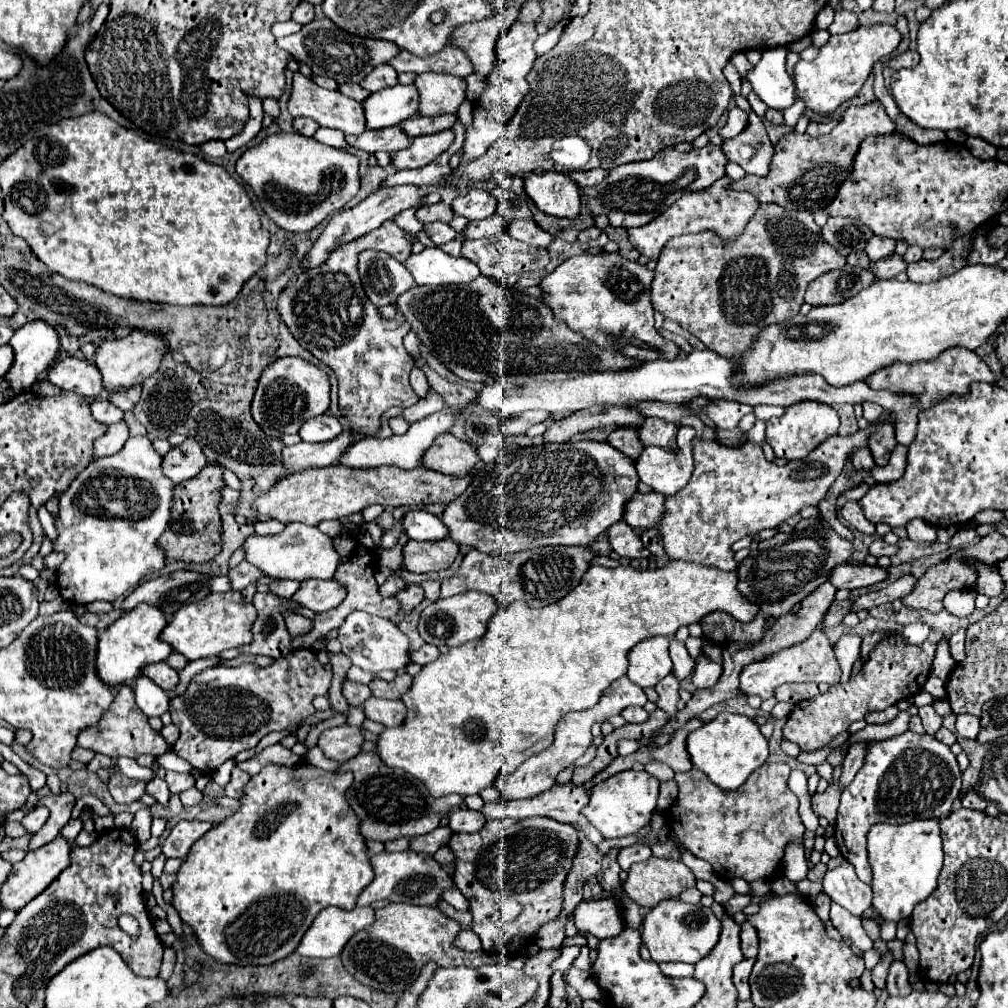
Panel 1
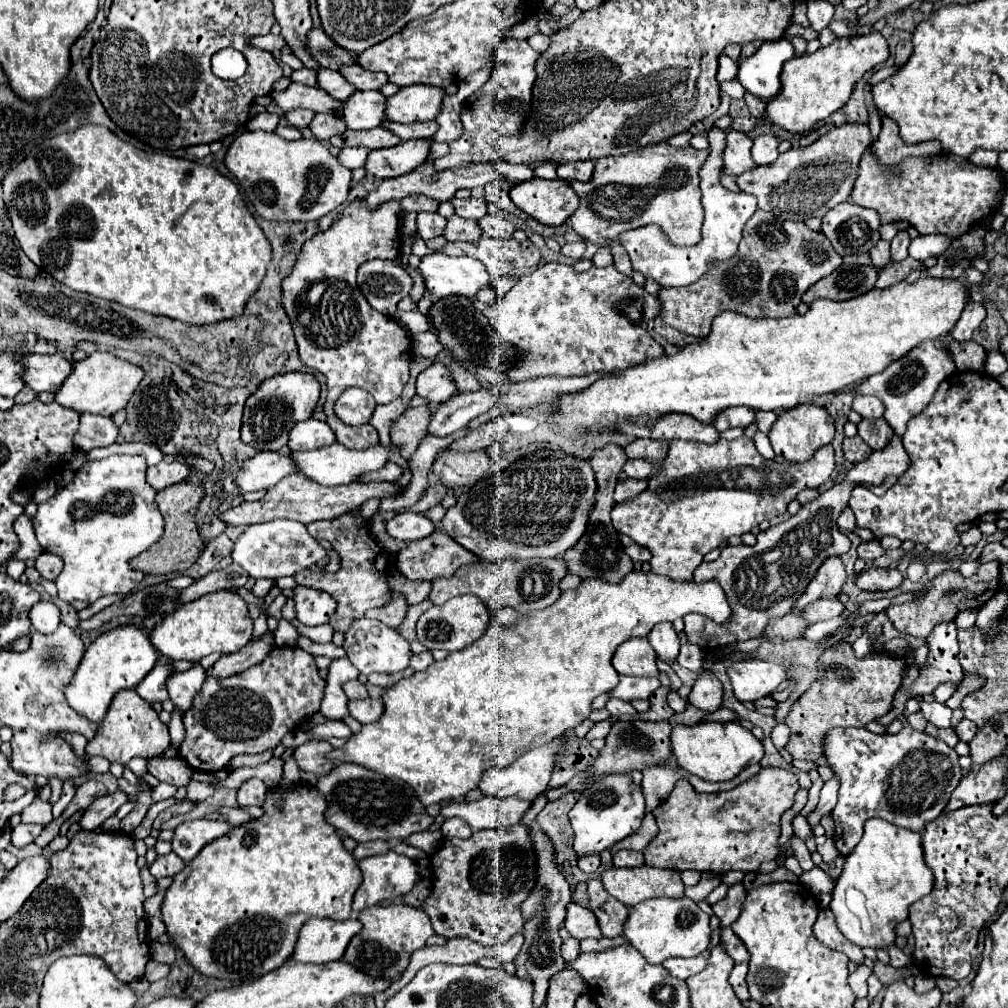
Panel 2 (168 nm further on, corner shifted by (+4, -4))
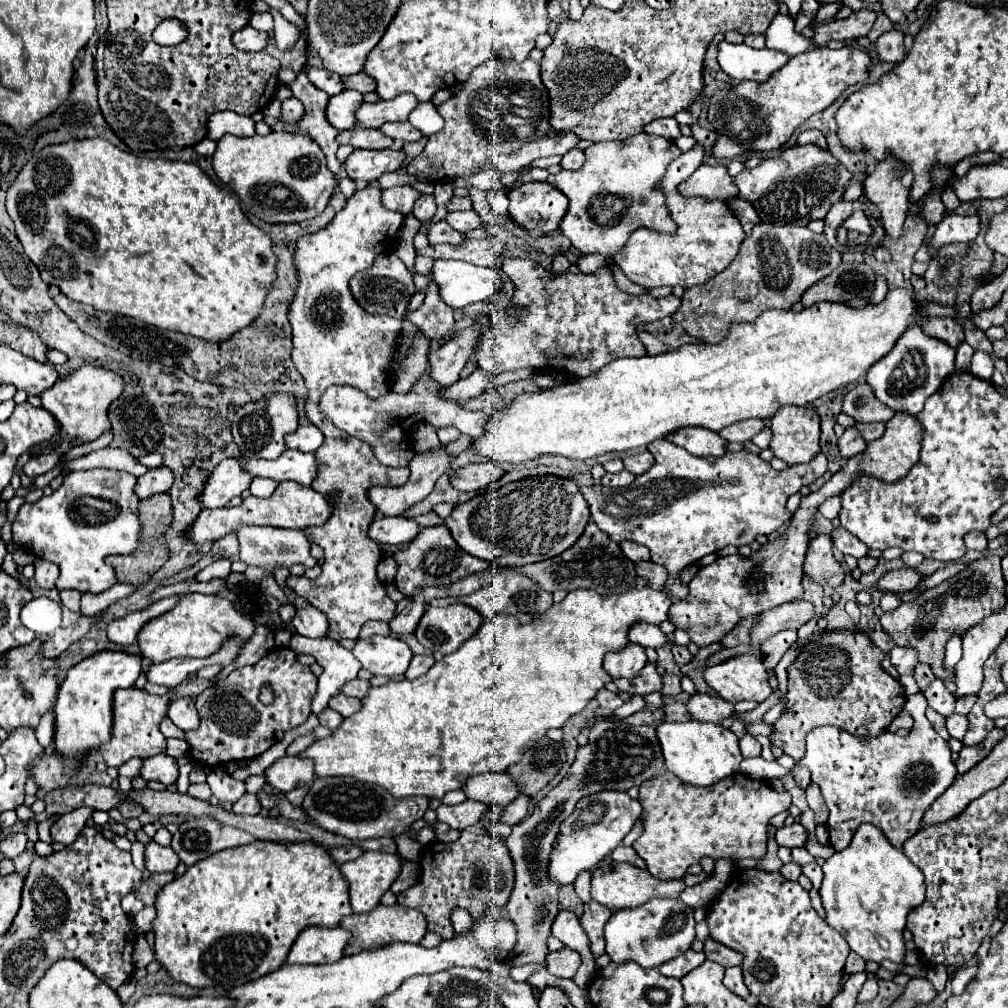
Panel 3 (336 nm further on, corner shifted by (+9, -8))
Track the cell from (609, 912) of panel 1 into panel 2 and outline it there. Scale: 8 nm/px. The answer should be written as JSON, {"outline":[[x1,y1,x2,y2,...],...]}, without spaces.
{"outline":[[569,903,567,905,567,917,565,917,565,929,569,931,571,937,575,939,601,939,601,929,597,927,597,919,593,915,593,911,589,911,587,907,581,907,577,903]]}

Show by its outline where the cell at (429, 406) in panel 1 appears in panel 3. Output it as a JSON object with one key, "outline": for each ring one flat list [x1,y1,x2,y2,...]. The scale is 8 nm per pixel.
{"outline":[[474,323,472,327,462,331,454,341,430,351,430,371,428,373,440,387,450,387,460,379,458,375,462,367,466,365,468,357,472,355,476,335,478,335,478,325]]}

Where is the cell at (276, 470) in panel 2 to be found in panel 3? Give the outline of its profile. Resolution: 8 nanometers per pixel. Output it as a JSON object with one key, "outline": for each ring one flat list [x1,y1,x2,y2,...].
{"outline":[[224,459,216,465,212,475,208,477,208,483,202,491,200,501,204,507,218,509,226,507,234,497,240,497,242,491,246,491,252,483,252,475,246,471,244,461,238,459]]}

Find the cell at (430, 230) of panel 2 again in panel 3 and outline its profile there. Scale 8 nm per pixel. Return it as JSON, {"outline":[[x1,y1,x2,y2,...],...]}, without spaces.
{"outline":[[422,195,422,197,414,203,412,215,414,215,418,221,422,221,422,223,432,221,434,213,436,213,436,203,434,203,434,197,432,197,432,195]]}

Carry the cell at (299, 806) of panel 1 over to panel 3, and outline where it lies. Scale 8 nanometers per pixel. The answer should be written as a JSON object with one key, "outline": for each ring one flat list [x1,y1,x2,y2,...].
{"outline":[[252,841,248,845,240,845,240,847,232,847,228,851,220,851,216,855,208,855,208,859,202,859,200,863,192,865,186,869,186,873,182,877,176,877,172,883,164,885,162,891,156,897,156,919,152,923,154,927,154,935,156,935,156,959,162,963,162,967,172,973,172,977,180,983,186,983,190,987,220,987,224,991,256,981,262,975,268,975,272,971,276,971,284,961,286,955,292,949,292,943,296,941,298,933,310,925,322,925,322,927,338,927,340,919,350,915,350,899,348,899,348,881,344,879,344,875,340,873,340,867,332,861,332,855,318,843,314,841,302,841,302,843,278,843,278,841]]}

